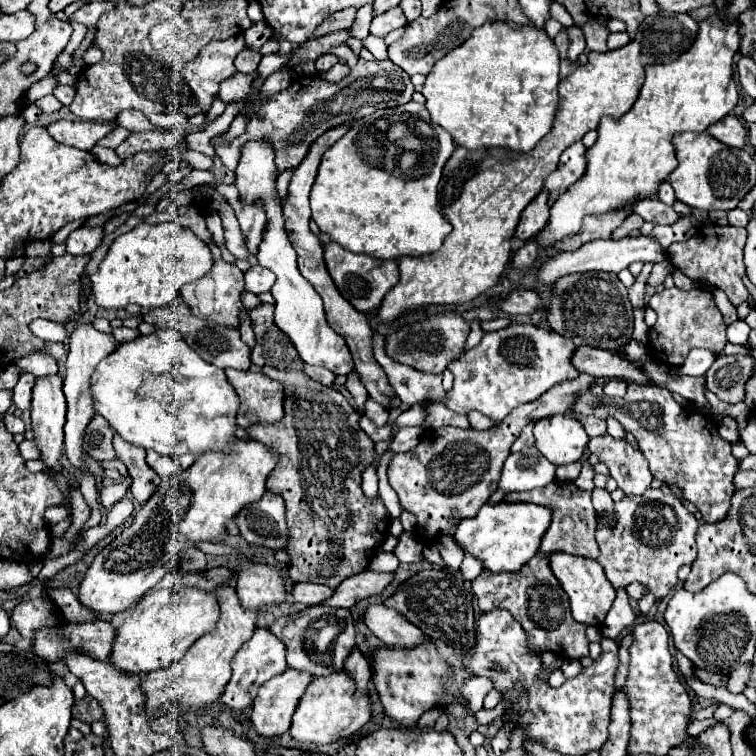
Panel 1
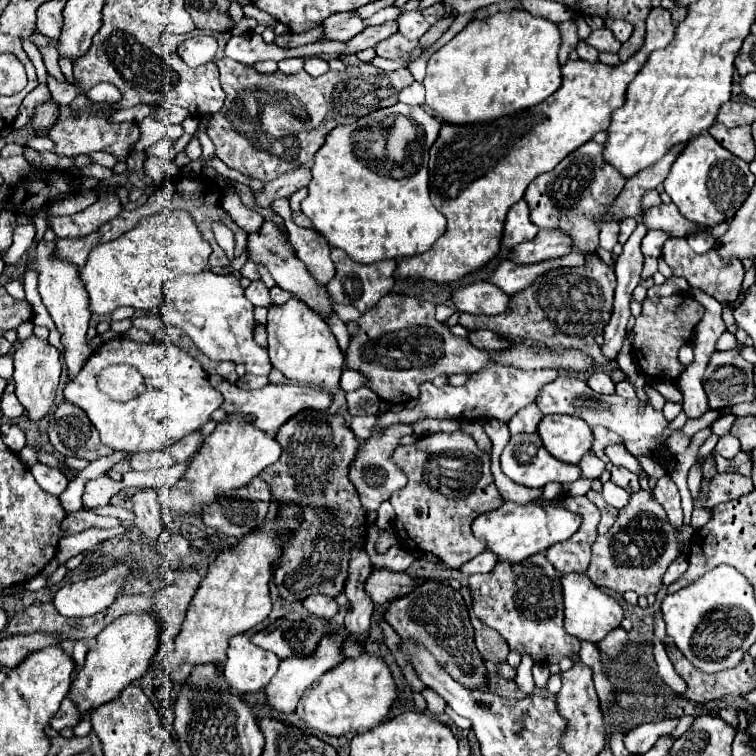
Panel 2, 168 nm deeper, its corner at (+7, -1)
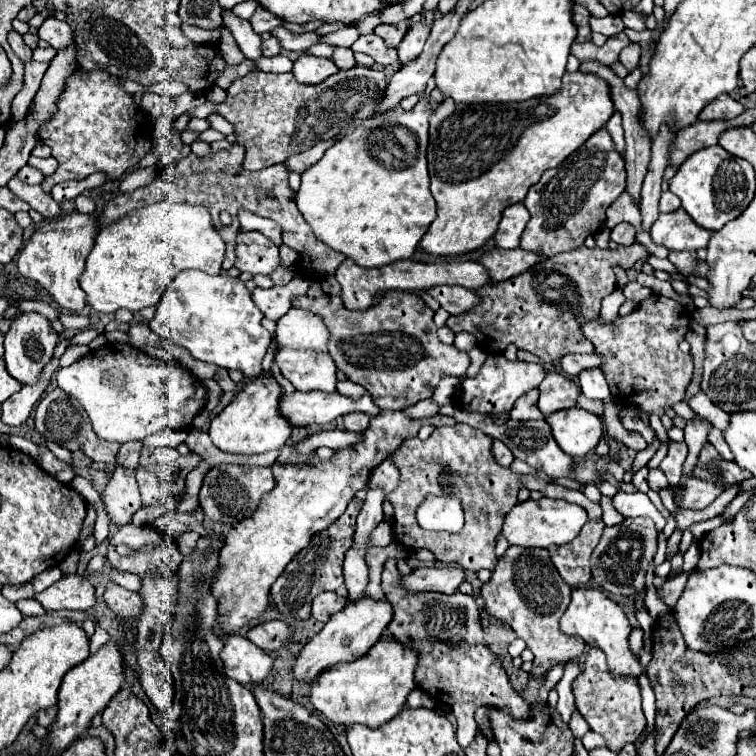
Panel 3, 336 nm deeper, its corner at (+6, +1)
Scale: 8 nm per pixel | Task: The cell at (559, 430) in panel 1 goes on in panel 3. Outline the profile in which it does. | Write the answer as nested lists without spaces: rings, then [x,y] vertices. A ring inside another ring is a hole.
[[[581,407],[561,409],[549,415],[547,421],[559,447],[573,459],[591,453],[603,437],[603,421],[595,413]]]

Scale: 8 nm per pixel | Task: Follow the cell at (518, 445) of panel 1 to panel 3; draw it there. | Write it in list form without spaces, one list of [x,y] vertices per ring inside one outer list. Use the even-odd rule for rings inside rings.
[[[531,389],[529,393],[523,393],[517,399],[517,405],[511,409],[511,419],[515,421],[541,419],[543,413],[537,409],[537,397],[539,397],[539,389]]]

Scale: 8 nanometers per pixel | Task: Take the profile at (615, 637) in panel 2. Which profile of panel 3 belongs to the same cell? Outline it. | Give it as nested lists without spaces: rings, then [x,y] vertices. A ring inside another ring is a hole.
[[[593,647],[585,659],[583,671],[571,685],[575,695],[575,705],[585,717],[589,727],[607,741],[607,749],[619,753],[625,743],[635,743],[645,729],[645,715],[641,711],[641,695],[637,679],[633,677],[613,677],[605,663],[605,653]]]

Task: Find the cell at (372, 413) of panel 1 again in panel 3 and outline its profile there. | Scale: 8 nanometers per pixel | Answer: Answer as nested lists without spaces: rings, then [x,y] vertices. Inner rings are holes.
[[[339,381],[339,383],[337,383],[337,391],[339,391],[341,395],[351,397],[351,399],[357,399],[357,397],[361,397],[361,395],[365,393],[365,389],[363,389],[361,385],[353,383],[353,381]]]

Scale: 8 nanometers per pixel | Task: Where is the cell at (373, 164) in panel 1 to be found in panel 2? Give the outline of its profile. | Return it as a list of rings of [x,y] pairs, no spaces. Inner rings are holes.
[[[398,103],[372,111],[356,123],[340,125],[328,133],[326,143],[314,155],[312,179],[308,183],[308,197],[302,201],[302,213],[312,219],[314,229],[326,237],[330,247],[344,249],[350,259],[368,265],[384,259],[420,255],[444,235],[446,219],[432,205],[428,191],[428,151],[440,127],[440,121],[422,107]],[[398,115],[408,117],[418,127],[418,139],[406,147],[406,159],[402,163],[392,163],[386,155],[372,159],[368,139],[352,147],[352,135],[362,135],[376,127],[390,129]]]

